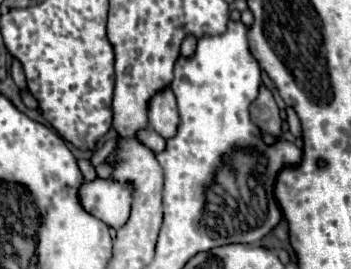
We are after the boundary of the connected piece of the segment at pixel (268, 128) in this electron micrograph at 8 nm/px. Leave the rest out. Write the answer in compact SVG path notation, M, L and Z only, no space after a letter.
M262 83L260 87L260 93L258 97L254 99L252 107L250 107L250 115L252 115L252 121L264 131L264 133L270 133L270 135L280 135L280 111L278 111L278 105L274 101L274 95L272 91Z

